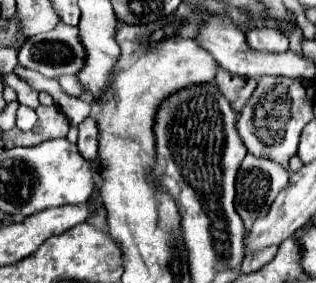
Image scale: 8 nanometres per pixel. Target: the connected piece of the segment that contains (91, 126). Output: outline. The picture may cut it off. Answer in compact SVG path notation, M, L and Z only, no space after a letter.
M85 118L79 126L79 140L77 140L77 148L85 158L95 158L97 150L99 150L99 128L95 118Z

